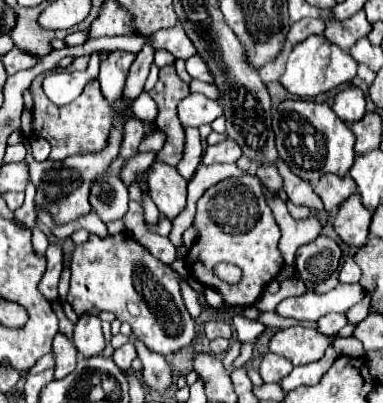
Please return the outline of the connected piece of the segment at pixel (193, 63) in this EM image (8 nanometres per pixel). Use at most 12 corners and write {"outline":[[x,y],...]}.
{"outline":[[198,55],[186,61],[192,79],[214,83],[206,63]]}

